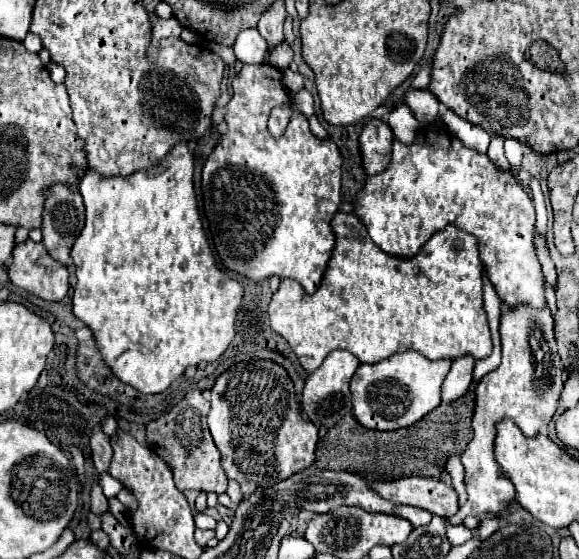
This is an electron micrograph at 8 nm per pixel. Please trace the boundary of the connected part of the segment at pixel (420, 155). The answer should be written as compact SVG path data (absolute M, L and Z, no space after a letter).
M422 124L416 130L412 144L402 144L398 138L392 142L392 158L384 172L368 176L362 190L354 200L354 216L362 220L372 242L390 256L412 258L420 248L432 238L432 234L444 230L448 224L472 234L478 240L478 252L486 270L488 280L492 282L498 298L504 304L516 306L520 302L530 304L532 308L546 306L544 300L544 276L540 262L534 250L534 204L526 190L510 172L498 170L486 154L480 154L472 148L466 148L456 136L448 130Z

